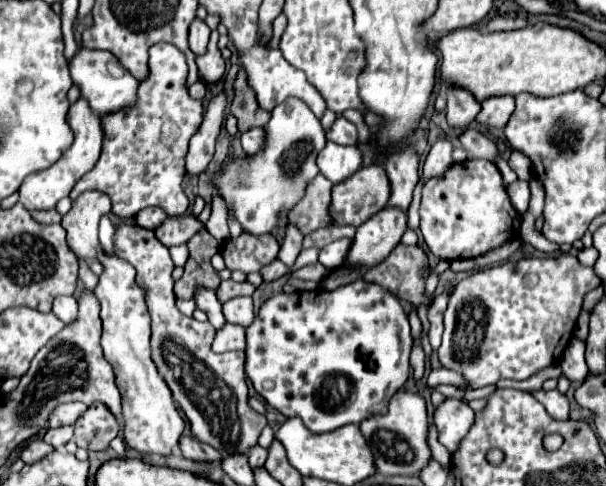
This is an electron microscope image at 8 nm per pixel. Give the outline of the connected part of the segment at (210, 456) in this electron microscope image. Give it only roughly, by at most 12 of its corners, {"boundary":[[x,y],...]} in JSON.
{"boundary":[[194,436],[180,438],[184,458],[220,462],[222,454]]}

